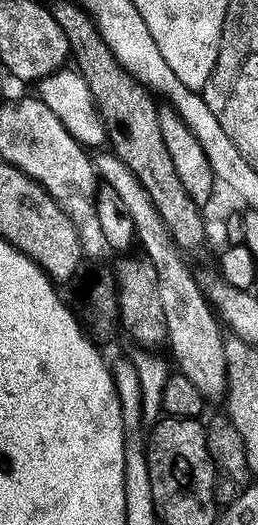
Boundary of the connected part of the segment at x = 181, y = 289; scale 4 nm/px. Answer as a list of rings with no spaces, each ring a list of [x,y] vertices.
[[[98,152],[93,155],[92,161],[94,164],[95,171],[97,172],[98,176],[107,184],[110,185],[110,187],[115,190],[118,195],[120,196],[120,200],[124,200],[124,204],[128,208],[128,216],[132,216],[132,224],[134,225],[134,233],[136,235],[137,243],[141,246],[143,246],[144,250],[143,253],[145,254],[145,257],[149,258],[150,263],[156,268],[156,278],[158,280],[158,283],[160,284],[160,301],[164,303],[164,320],[166,321],[166,342],[168,343],[168,347],[170,346],[170,354],[169,357],[172,359],[174,357],[174,362],[176,365],[177,373],[183,374],[189,380],[192,380],[192,383],[196,384],[196,387],[200,390],[200,392],[203,394],[204,398],[207,400],[213,400],[213,398],[221,399],[223,395],[225,395],[226,392],[226,338],[224,337],[224,330],[223,327],[220,325],[220,320],[218,316],[216,315],[216,312],[214,308],[210,305],[207,291],[204,289],[203,283],[202,286],[200,283],[197,282],[196,279],[194,279],[194,274],[192,271],[190,271],[190,266],[188,263],[185,262],[182,257],[184,257],[183,251],[179,249],[178,246],[175,245],[174,239],[170,237],[169,231],[166,227],[165,222],[163,222],[162,217],[160,216],[158,210],[154,207],[154,204],[152,200],[150,199],[149,194],[147,194],[146,190],[142,185],[140,184],[138,177],[135,176],[131,172],[127,166],[123,162],[118,159],[118,155],[113,152],[107,152],[107,154],[102,154],[106,152]]]

